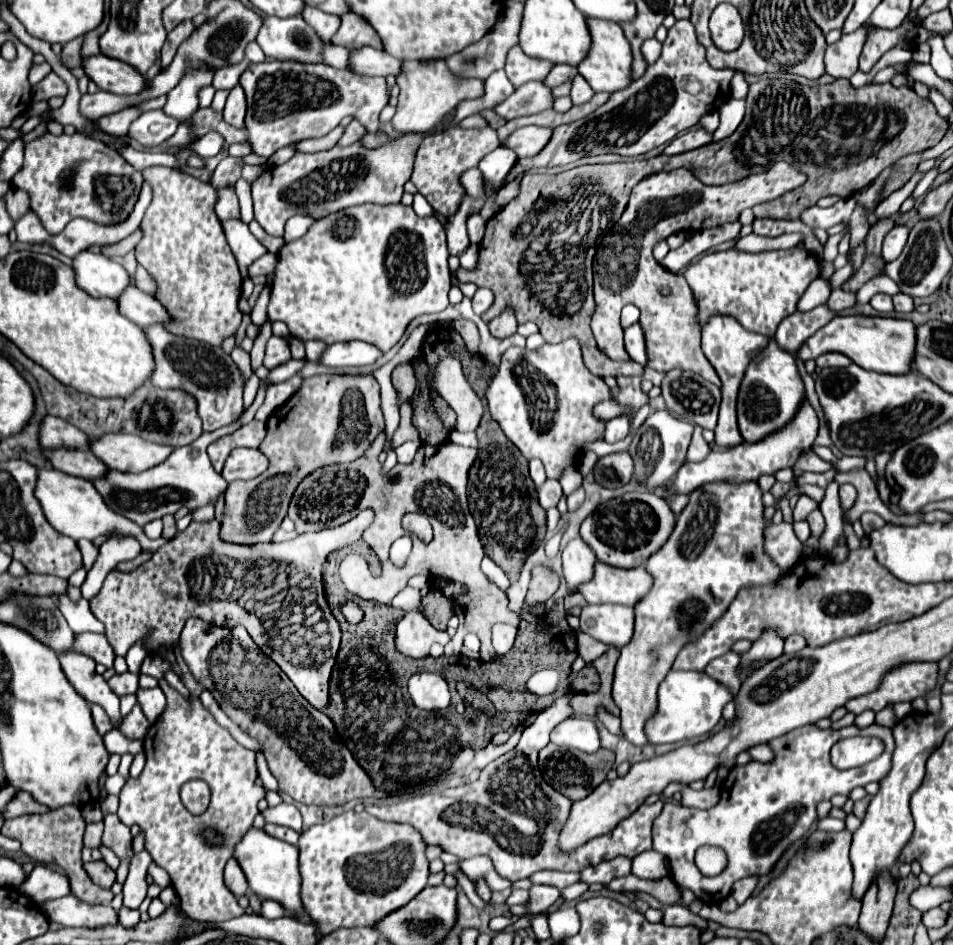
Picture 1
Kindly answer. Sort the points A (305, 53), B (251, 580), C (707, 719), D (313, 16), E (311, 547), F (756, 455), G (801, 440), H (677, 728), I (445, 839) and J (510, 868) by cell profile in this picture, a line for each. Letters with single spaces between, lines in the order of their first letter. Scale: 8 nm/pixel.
A
B E
C H
D
F G
I J

